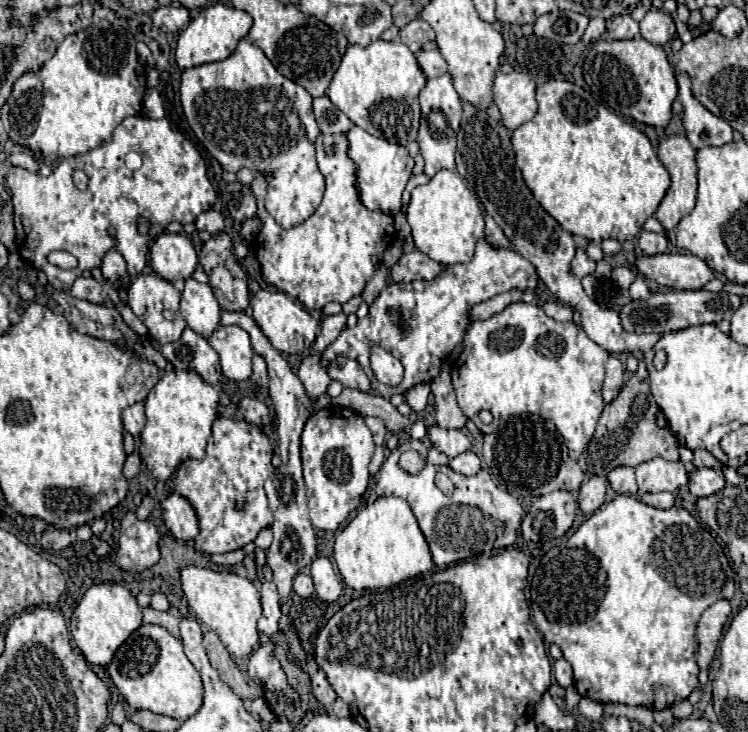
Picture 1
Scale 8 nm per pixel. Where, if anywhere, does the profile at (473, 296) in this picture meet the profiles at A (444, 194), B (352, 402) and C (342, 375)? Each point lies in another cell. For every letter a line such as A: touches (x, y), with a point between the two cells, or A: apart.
A: touches (470, 259)
B: touches (380, 395)
C: touches (359, 365)

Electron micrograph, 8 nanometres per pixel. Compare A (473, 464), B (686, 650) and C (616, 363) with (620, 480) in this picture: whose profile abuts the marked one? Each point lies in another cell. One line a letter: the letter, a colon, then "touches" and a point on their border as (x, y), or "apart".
A: apart
B: touches (627, 494)
C: apart

